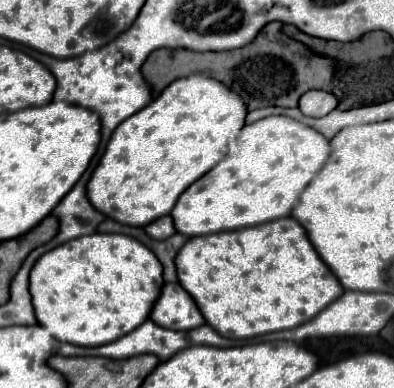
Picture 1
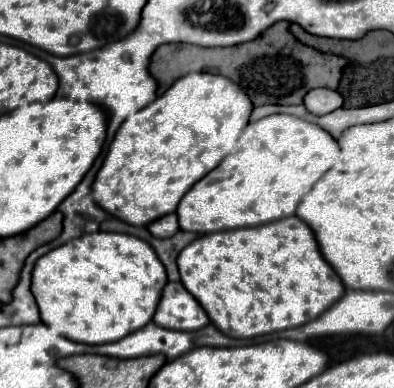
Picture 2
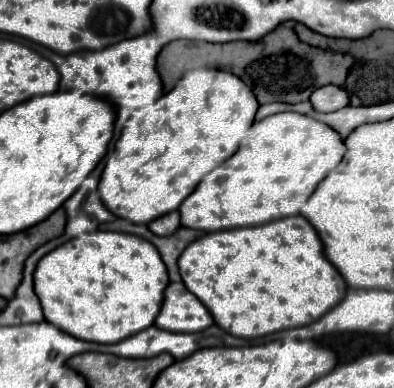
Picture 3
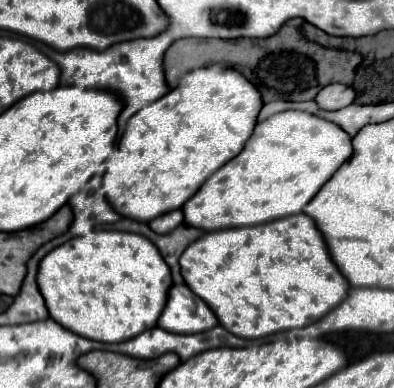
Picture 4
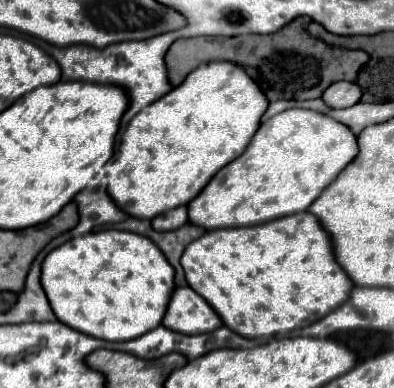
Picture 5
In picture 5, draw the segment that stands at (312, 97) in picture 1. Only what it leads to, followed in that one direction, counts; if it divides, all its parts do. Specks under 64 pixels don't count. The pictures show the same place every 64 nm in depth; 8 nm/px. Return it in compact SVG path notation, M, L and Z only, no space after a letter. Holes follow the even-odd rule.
M334 82L324 94L322 100L330 106L330 108L350 108L354 104L358 104L362 98L362 90L358 84L354 82Z

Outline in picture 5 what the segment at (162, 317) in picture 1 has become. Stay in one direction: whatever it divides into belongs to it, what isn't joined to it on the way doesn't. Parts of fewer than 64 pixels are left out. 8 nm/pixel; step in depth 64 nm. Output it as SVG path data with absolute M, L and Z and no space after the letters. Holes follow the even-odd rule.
M186 286L174 290L162 324L184 334L206 334L220 328L222 320L200 294Z

